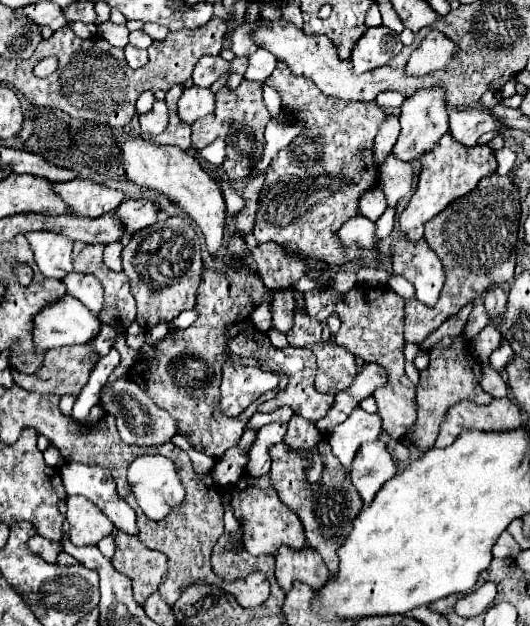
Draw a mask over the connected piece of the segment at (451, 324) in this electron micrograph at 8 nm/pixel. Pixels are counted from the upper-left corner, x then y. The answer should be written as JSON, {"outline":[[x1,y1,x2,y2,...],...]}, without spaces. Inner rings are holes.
{"outline":[[469,303,469,305,465,305,459,313,455,313,455,315,449,317,447,321,443,321,443,323,439,325,439,329,433,331,433,333,421,343,421,349,423,349,423,351,429,351,429,349,431,349,433,345,437,345,445,335,447,335,447,337,457,337,457,335,461,335,463,325,465,325,471,309,473,309,473,305]]}

